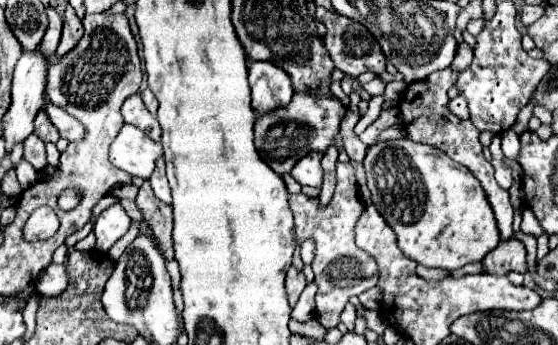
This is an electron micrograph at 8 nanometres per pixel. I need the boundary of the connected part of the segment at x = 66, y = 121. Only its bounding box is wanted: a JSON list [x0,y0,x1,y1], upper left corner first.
[46,104,84,142]

